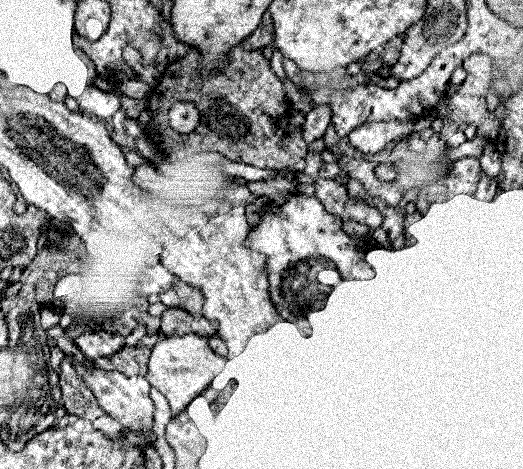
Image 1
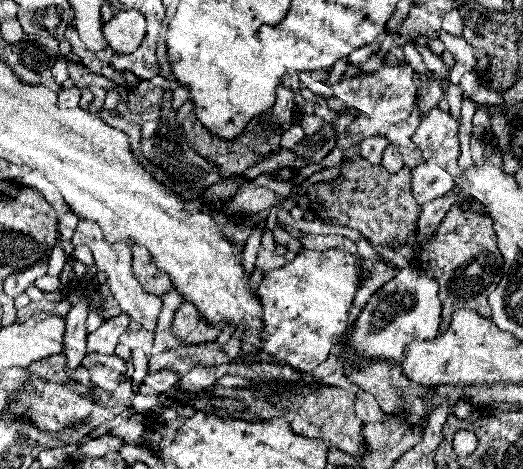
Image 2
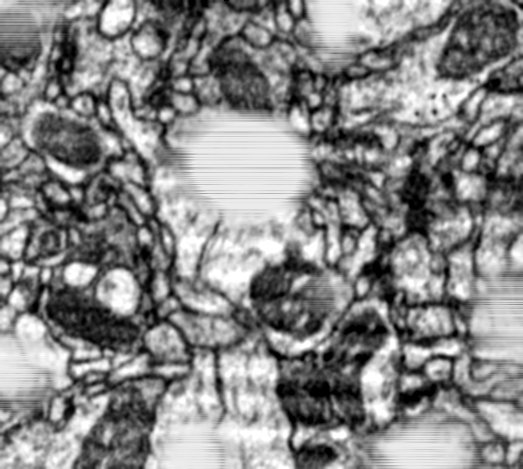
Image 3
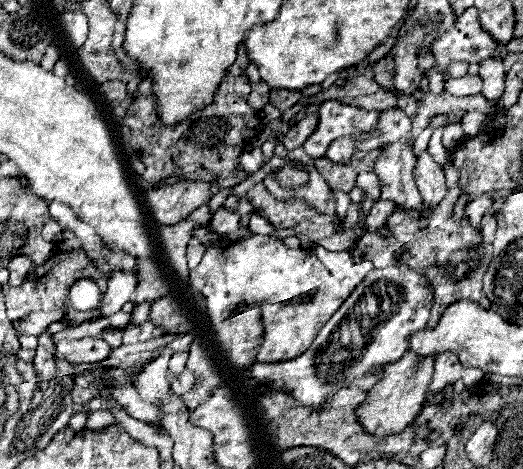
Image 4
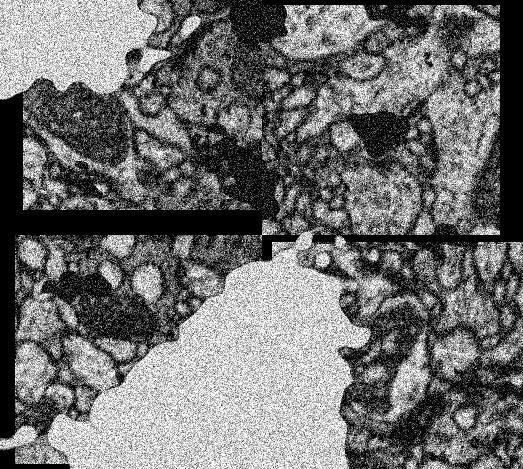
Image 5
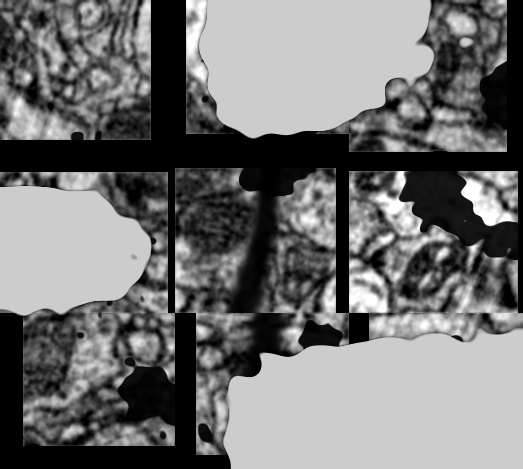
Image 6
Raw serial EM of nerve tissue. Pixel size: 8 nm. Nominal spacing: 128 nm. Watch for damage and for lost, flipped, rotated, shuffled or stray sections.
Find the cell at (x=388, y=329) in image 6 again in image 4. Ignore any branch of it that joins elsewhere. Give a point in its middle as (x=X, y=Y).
(x=481, y=337)

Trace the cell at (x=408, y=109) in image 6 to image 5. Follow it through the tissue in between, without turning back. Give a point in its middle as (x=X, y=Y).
(x=490, y=254)

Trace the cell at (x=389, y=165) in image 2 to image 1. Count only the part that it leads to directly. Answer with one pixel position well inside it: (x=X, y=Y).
(x=370, y=138)

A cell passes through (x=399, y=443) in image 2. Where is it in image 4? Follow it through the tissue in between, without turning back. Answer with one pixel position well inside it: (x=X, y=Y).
(x=394, y=403)

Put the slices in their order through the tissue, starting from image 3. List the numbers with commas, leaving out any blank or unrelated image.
3, 5, 1, 4, 2, 6

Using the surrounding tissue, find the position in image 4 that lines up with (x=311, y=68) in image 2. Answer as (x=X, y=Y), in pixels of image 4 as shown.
(x=292, y=95)

